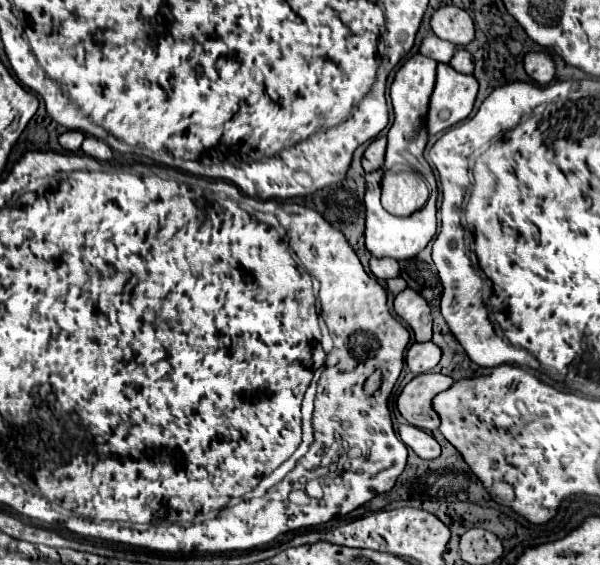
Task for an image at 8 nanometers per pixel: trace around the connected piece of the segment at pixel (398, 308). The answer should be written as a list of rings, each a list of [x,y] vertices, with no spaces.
[[[410,287],[400,291],[394,299],[394,311],[402,321],[406,321],[412,327],[416,341],[432,339],[430,305],[418,291],[414,291]]]

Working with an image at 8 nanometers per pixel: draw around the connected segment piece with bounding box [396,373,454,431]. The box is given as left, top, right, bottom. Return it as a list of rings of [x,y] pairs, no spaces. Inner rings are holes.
[[[422,373],[414,377],[400,393],[396,405],[402,417],[426,431],[434,431],[440,427],[440,417],[432,407],[432,399],[452,387],[452,379],[440,373]]]

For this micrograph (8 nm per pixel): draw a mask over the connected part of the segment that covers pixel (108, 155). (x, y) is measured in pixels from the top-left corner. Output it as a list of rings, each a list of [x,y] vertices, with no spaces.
[[[86,137],[84,143],[82,143],[82,151],[98,161],[110,161],[112,159],[112,149],[100,141],[100,139],[94,139],[94,137]]]

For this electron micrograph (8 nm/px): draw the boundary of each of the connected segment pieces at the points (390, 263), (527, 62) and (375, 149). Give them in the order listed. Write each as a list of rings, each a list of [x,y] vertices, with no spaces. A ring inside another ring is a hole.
[[[372,257],[372,259],[370,259],[370,271],[372,271],[378,279],[386,281],[386,279],[390,279],[390,277],[398,277],[398,275],[400,275],[400,265],[398,265],[398,261],[388,259],[388,257],[382,257],[382,259]]]
[[[530,51],[524,57],[524,69],[536,83],[546,85],[556,75],[554,55],[550,55],[548,51]]]
[[[378,137],[374,139],[368,149],[364,151],[364,157],[362,157],[362,167],[366,173],[372,173],[372,171],[378,171],[382,165],[384,165],[384,153],[386,153],[386,137]]]

